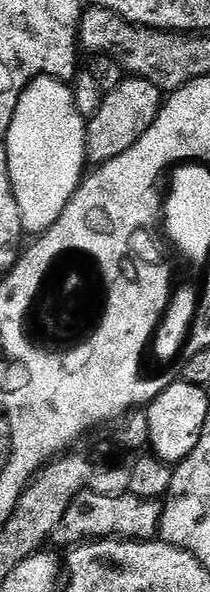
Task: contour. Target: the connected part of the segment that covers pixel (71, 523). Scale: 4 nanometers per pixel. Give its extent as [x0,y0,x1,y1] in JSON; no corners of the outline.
[53,488,162,548]

